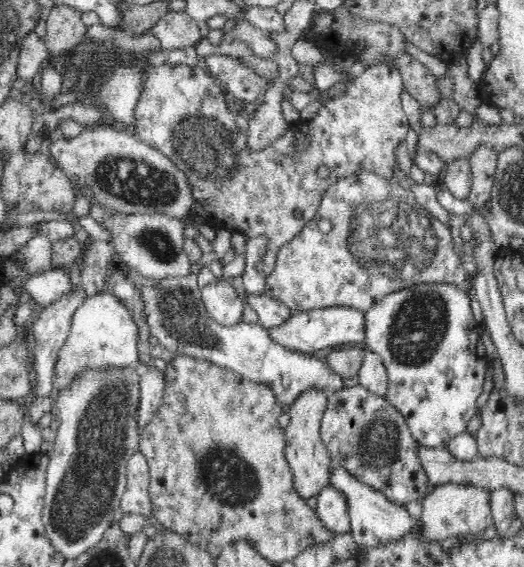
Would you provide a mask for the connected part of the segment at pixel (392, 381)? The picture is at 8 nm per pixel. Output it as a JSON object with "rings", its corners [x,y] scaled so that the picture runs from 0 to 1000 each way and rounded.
{"rings":[[[805,501],[735,522],[733,527],[719,533],[710,543],[704,543],[695,554],[697,600],[691,610],[698,614],[698,617],[714,619],[714,623],[729,630],[729,640],[733,640],[737,647],[740,668],[739,693],[733,700],[773,734],[775,748],[781,750],[782,762],[794,771],[802,787],[851,792],[859,776],[872,765],[889,760],[889,751],[893,744],[897,744],[897,737],[908,728],[908,702],[920,695],[927,653],[939,644],[924,616],[926,610],[920,607],[920,580],[912,577],[905,566],[901,541],[897,541],[897,526],[889,515],[889,508],[882,508],[878,503],[870,501]]]}

